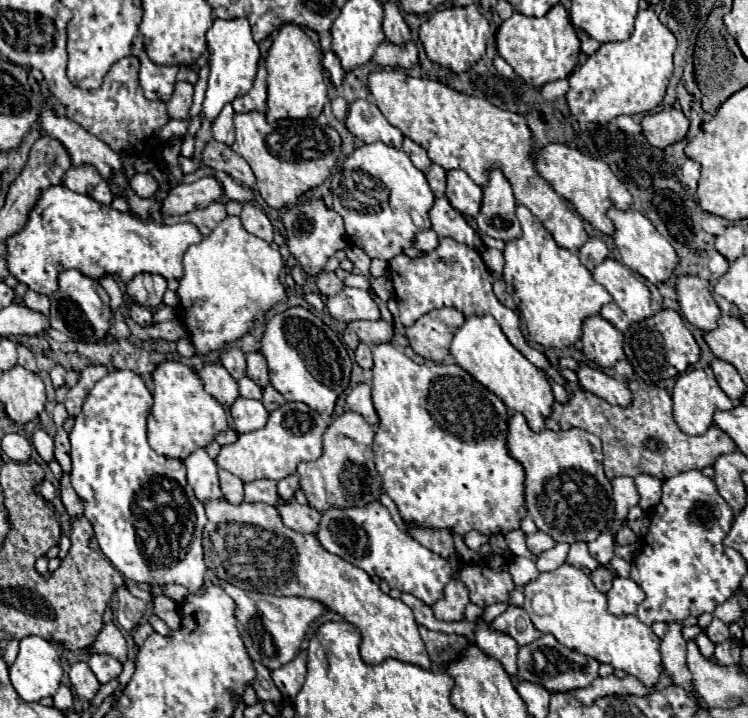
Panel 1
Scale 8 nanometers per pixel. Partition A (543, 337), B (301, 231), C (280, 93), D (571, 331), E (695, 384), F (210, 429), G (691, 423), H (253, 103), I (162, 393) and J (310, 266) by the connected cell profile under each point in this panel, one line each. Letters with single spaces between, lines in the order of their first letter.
A D
B J
C
E G
F I
H

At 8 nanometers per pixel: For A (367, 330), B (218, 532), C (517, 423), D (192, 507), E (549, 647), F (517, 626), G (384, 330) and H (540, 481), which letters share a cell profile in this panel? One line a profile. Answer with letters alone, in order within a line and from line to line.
A G
B
C H
D
E
F

